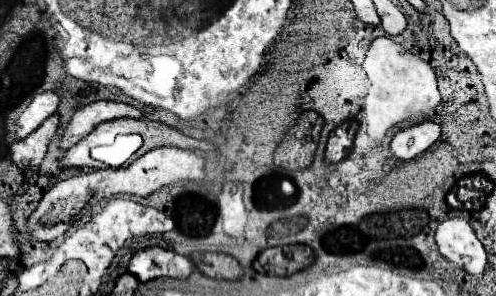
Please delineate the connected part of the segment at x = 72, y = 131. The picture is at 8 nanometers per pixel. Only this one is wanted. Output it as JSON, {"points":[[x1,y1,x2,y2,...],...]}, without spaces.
{"points":[[95,101,91,105,85,105,75,111,71,121,65,127,65,133,59,141,59,149,67,151,73,147,77,141,81,141,85,135,89,135,99,123,111,121,111,119,121,119,121,117,133,117,139,119,141,111,125,105,125,103,115,103,115,101]]}

